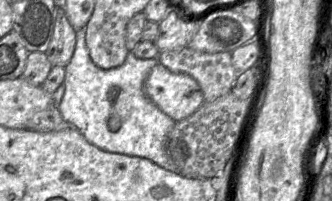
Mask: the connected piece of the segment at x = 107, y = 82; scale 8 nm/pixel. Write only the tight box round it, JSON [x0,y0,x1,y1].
[57,28,179,173]

